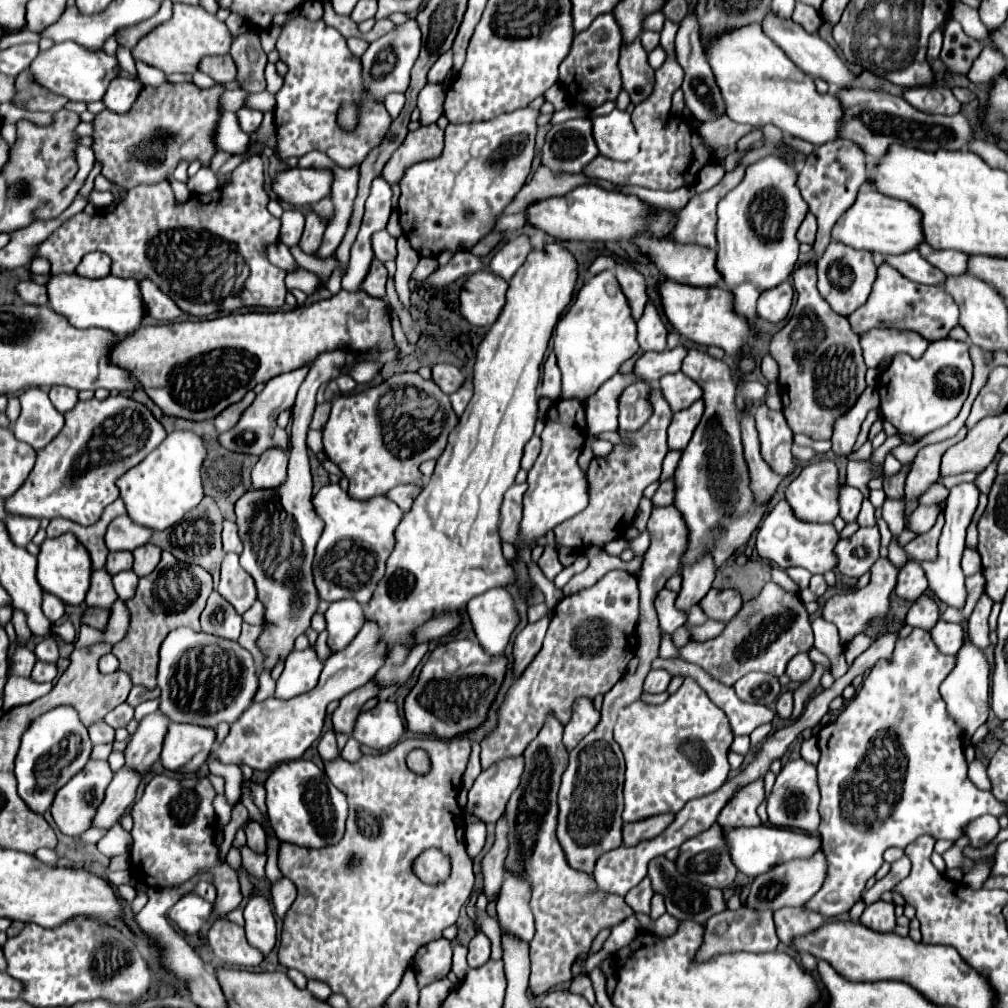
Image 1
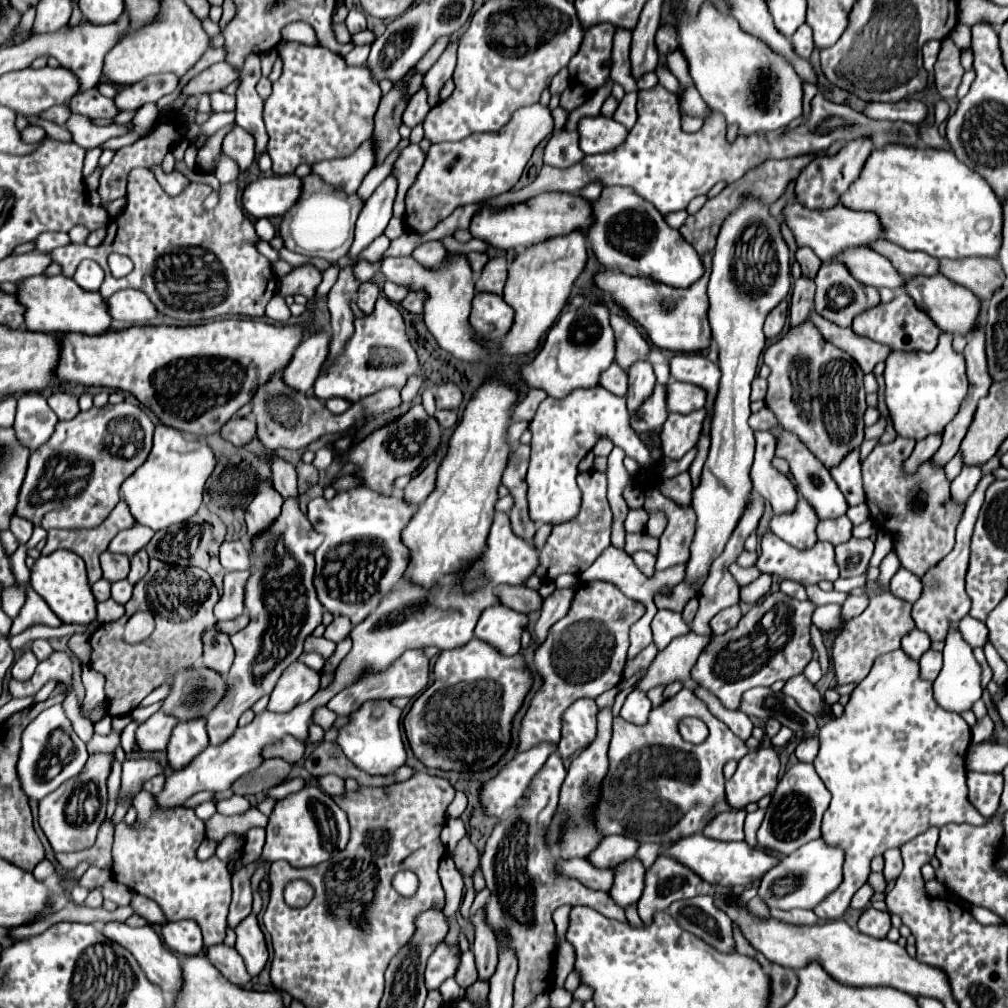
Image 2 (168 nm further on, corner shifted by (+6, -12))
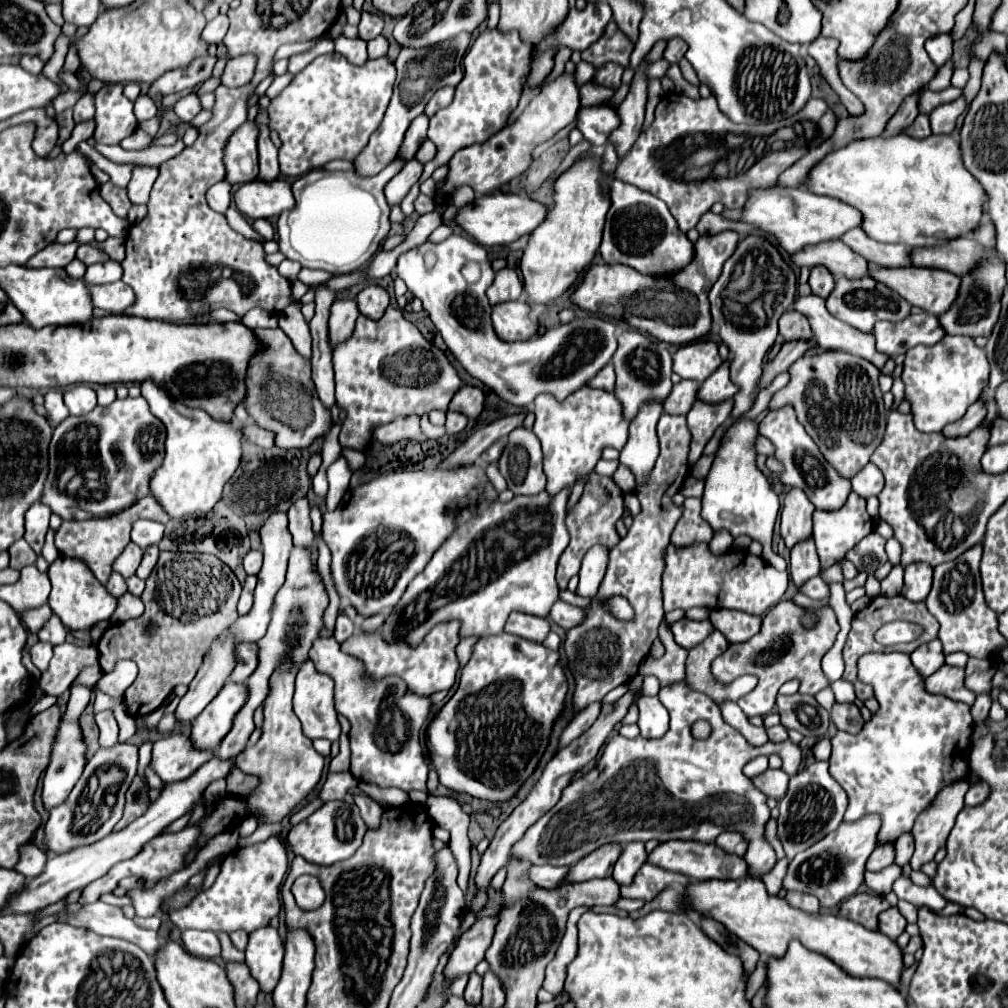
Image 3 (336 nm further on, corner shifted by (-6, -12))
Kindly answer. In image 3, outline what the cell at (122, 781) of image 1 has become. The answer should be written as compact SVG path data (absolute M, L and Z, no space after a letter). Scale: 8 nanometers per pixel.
M175 734L159 738L153 744L153 756L151 756L151 770L165 782L177 782L183 778L189 778L207 758L211 758L213 752L195 750L187 736Z

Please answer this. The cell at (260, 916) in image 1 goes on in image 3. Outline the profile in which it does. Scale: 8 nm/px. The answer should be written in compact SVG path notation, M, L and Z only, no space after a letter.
M263 926L249 934L245 962L255 980L259 982L261 990L273 992L281 978L283 964L283 942L275 928Z

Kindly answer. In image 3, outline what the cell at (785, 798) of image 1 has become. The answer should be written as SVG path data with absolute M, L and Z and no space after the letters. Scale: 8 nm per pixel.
M813 762L805 766L799 774L791 776L787 794L779 800L779 824L777 838L783 844L785 858L795 858L795 854L807 850L829 832L837 830L847 808L845 790L829 776L827 762Z

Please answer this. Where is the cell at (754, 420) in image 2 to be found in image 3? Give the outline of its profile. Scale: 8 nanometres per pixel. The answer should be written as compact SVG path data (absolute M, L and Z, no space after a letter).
M791 406L769 410L769 414L759 422L759 432L775 444L775 458L783 464L783 472L779 474L779 480L783 484L801 488L819 510L833 512L843 508L843 504L851 494L851 482L839 476L837 470L823 458L817 444L811 440L811 436L795 418L795 410Z

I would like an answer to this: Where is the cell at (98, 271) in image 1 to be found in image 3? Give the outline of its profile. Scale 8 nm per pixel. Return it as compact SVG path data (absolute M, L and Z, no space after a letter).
M103 262L103 264L91 264L87 266L87 272L85 272L85 282L93 284L93 286L99 286L99 284L111 284L111 282L117 282L121 280L121 266L119 262Z

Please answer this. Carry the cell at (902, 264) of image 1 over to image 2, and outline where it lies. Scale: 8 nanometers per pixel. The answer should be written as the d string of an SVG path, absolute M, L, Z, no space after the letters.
M861 246L859 250L847 250L847 254L843 254L843 258L835 258L835 262L843 262L843 266L851 270L853 278L867 286L891 288L895 292L905 286L905 278L893 268L893 264L869 248Z

